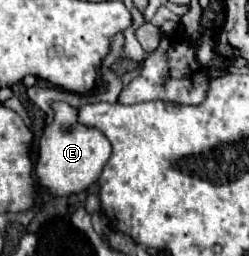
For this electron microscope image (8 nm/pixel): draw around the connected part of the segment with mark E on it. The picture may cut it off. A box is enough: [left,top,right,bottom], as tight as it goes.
[36,103,112,195]

